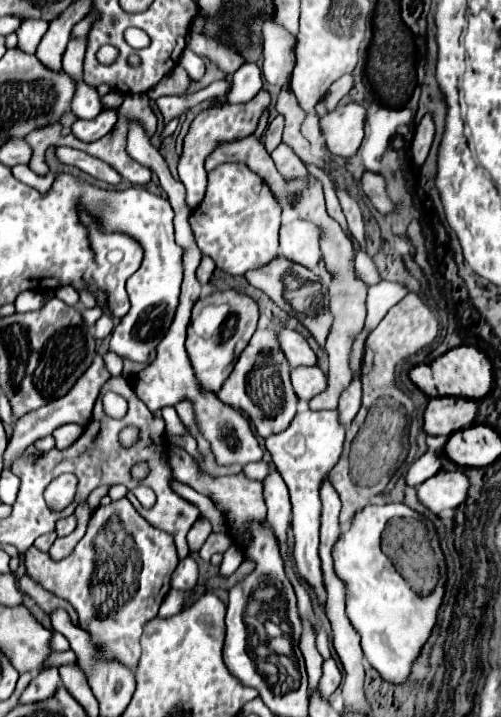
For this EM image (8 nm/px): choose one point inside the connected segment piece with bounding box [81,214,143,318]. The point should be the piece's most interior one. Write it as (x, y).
(117, 257)

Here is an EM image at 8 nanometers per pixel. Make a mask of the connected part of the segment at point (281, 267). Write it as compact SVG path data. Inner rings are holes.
M281 258L279 260L273 260L269 262L265 268L259 268L259 270L251 270L245 274L245 278L249 280L251 286L259 288L261 292L265 292L279 308L283 308L285 312L291 312L291 306L289 302L283 298L283 276L287 274L291 266L285 264Z

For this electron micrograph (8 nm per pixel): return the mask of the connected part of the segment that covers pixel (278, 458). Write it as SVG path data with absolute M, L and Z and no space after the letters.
M305 410L297 412L293 424L279 432L277 436L269 436L265 446L271 454L273 464L277 466L279 474L283 476L289 496L291 496L291 528L293 528L293 562L297 574L313 588L319 604L325 608L325 586L323 586L323 572L319 560L319 518L321 518L321 500L319 500L319 486L327 472L335 466L343 450L345 428L337 420L337 410Z

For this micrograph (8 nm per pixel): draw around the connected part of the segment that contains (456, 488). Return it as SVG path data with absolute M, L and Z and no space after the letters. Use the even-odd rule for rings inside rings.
M437 472L417 486L417 500L433 514L439 514L445 508L457 508L467 498L467 488L469 480L463 472Z

